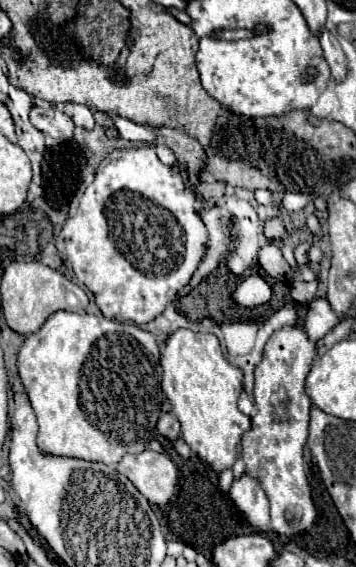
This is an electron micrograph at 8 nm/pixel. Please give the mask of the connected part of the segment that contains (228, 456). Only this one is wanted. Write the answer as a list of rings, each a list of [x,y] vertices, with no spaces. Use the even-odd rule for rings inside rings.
[[[177,330],[169,336],[161,354],[161,366],[161,386],[181,422],[183,440],[215,472],[233,468],[239,458],[237,446],[241,444],[241,436],[251,428],[251,418],[237,408],[243,372],[223,358],[219,340],[213,334],[191,330]]]

